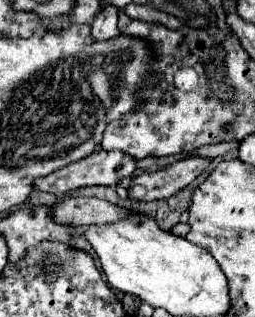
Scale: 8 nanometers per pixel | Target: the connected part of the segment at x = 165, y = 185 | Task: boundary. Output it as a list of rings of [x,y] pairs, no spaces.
[[[191,155],[155,173],[141,173],[131,179],[129,199],[131,201],[155,201],[177,195],[189,183],[193,183],[207,167],[211,159]]]

